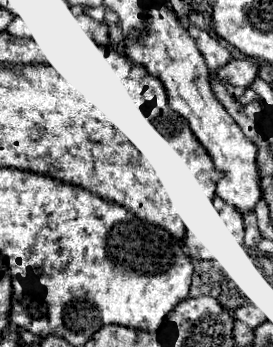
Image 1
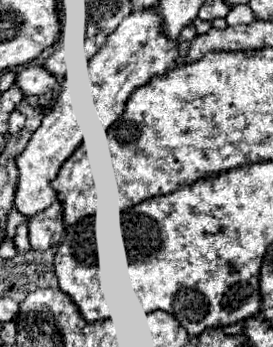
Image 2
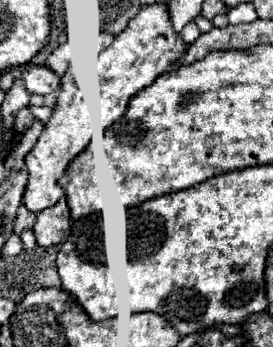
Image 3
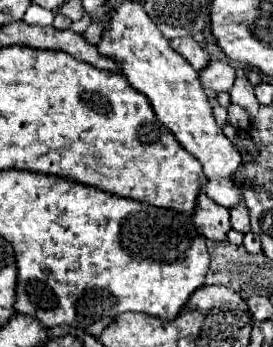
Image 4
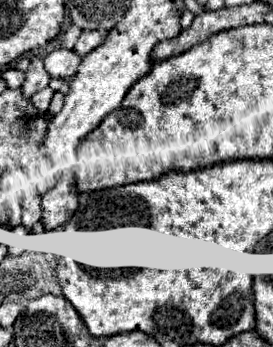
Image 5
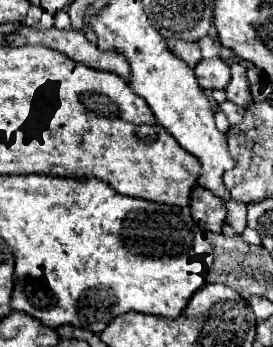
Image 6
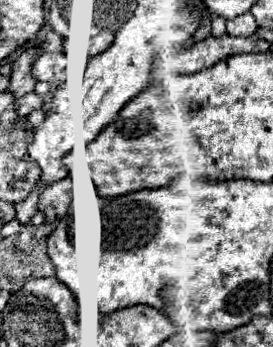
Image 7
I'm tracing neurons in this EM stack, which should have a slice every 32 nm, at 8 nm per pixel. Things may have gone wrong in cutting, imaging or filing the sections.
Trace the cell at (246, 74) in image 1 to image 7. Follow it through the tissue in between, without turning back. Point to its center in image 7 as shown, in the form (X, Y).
(52, 67)

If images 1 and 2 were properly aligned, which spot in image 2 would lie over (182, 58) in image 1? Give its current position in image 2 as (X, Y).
(111, 67)

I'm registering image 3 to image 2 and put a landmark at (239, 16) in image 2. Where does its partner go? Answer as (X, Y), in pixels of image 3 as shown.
(242, 16)

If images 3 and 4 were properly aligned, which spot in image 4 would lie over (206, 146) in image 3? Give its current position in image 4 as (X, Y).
(79, 148)

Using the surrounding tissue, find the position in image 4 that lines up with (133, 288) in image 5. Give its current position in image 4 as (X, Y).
(134, 269)

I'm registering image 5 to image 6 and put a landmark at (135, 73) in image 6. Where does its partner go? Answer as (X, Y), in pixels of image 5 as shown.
(142, 61)

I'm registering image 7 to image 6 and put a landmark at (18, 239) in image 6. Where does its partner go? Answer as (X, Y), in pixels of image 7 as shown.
(264, 245)

